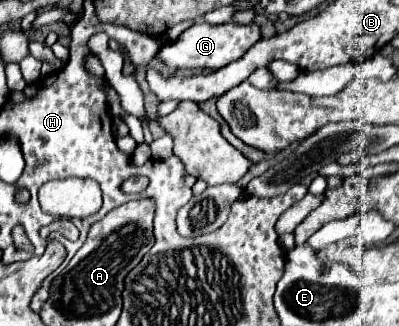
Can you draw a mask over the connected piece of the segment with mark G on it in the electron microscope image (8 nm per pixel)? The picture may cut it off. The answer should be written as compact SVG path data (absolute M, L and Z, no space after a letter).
M195 23L179 39L169 41L161 47L157 57L161 57L173 69L221 69L247 53L247 49L259 41L259 29L255 25L237 25L237 23L223 23L223 25L209 25L209 23Z

